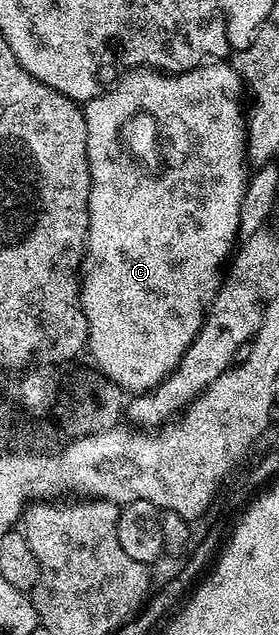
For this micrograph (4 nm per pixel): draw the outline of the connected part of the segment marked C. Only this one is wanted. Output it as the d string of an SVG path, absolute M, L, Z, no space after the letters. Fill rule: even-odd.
M210 62L200 64L198 68L192 68L186 72L162 72L152 66L142 66L136 70L126 71L124 74L126 76L110 92L109 89L102 91L100 96L84 101L83 104L85 125L87 126L85 153L89 163L89 225L85 235L85 250L79 273L79 311L85 316L88 328L87 356L97 363L96 371L104 379L116 384L122 392L140 394L150 392L156 384L163 382L175 371L177 363L181 361L183 354L196 338L197 332L205 320L206 312L213 305L213 299L216 298L217 291L221 289L223 283L223 269L239 240L237 237L239 212L243 205L245 188L249 186L251 172L247 167L245 146L247 108L244 103L241 105L243 81L232 63ZM141 108L153 112L153 115L161 121L161 127L168 136L169 146L172 148L172 171L161 179L146 179L140 176L128 151L122 144L124 124L133 119Z

